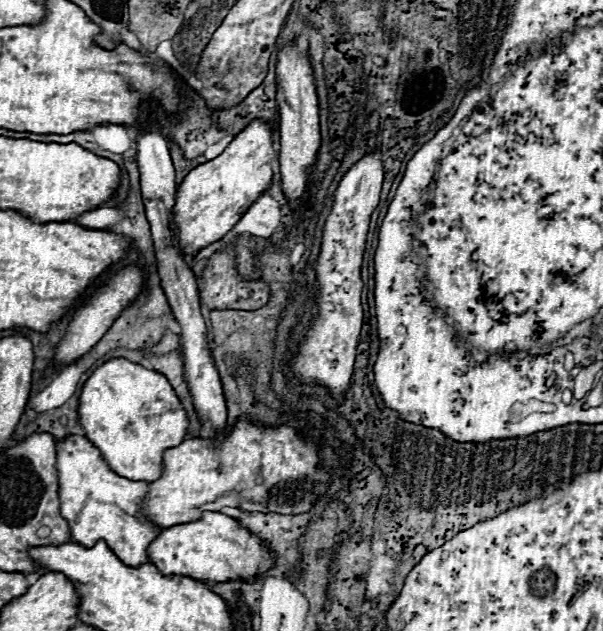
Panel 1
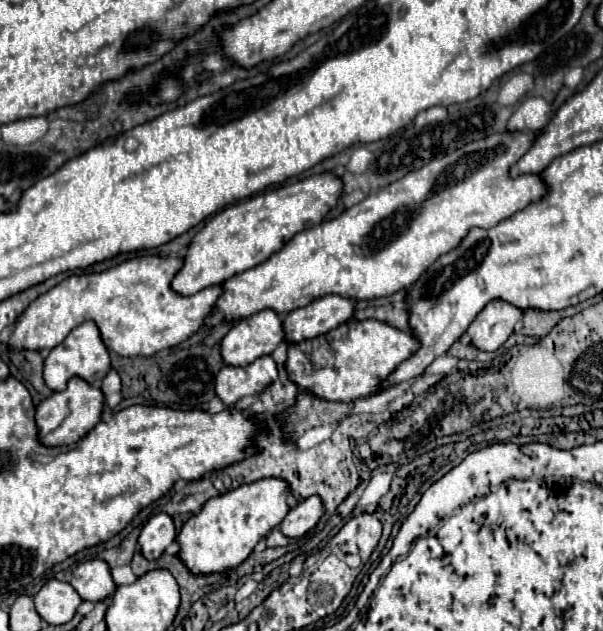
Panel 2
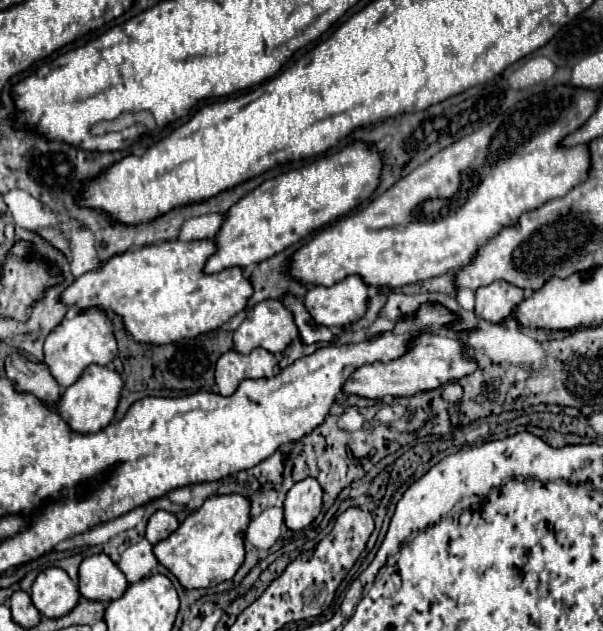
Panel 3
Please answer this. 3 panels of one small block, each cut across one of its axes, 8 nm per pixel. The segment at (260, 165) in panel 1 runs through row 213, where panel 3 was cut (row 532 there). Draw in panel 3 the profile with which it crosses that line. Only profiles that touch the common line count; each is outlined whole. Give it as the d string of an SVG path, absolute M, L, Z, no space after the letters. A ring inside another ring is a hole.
M242 494L210 496L192 512L172 536L154 546L154 554L184 588L210 588L232 580L244 562L244 536L250 524L250 500Z

